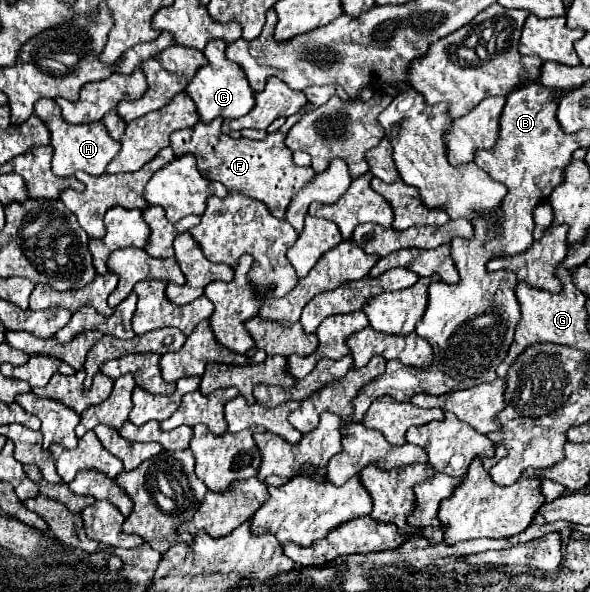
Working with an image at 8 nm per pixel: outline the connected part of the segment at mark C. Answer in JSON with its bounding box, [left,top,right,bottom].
[186,40,254,124]

